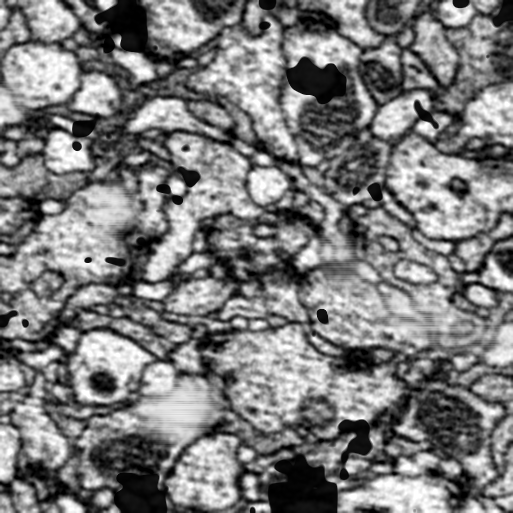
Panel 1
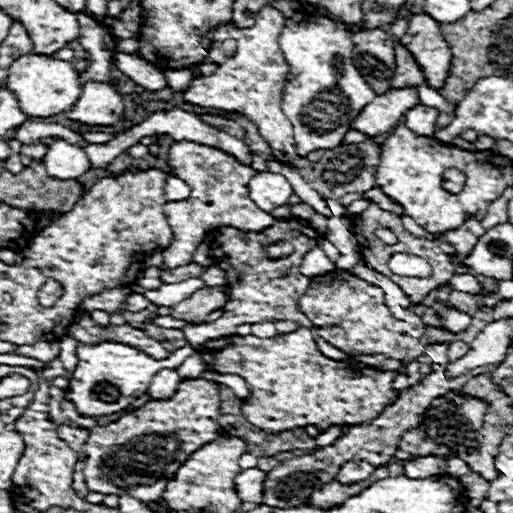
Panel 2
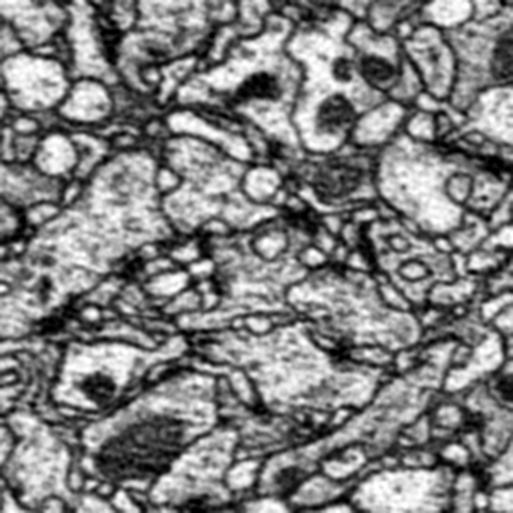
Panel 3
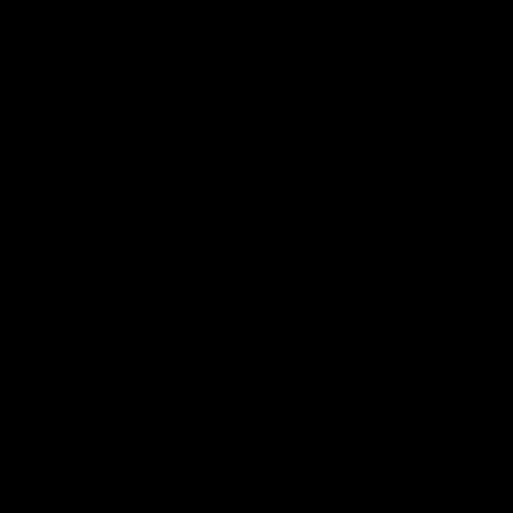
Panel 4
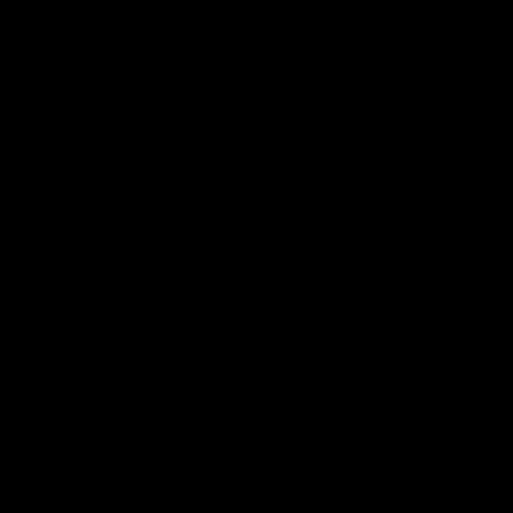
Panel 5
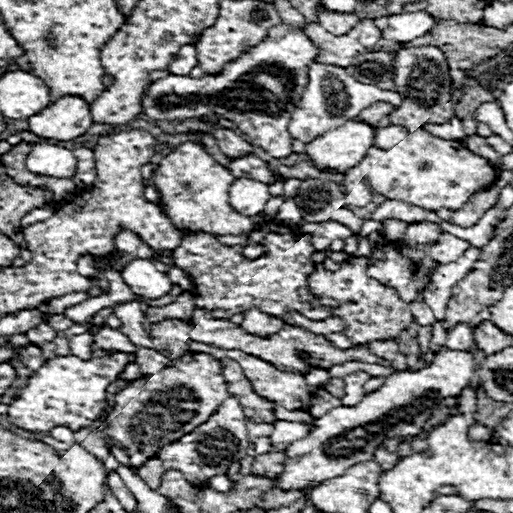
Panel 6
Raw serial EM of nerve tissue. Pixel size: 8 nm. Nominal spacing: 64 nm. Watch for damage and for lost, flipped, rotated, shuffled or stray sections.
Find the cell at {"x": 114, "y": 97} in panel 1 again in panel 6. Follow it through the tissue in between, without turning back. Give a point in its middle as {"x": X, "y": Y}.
{"x": 69, "y": 118}

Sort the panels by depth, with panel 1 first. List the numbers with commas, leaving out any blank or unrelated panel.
1, 2, 3, 6

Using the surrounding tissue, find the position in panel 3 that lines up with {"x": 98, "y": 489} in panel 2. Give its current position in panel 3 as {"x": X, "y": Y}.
{"x": 92, "y": 482}

